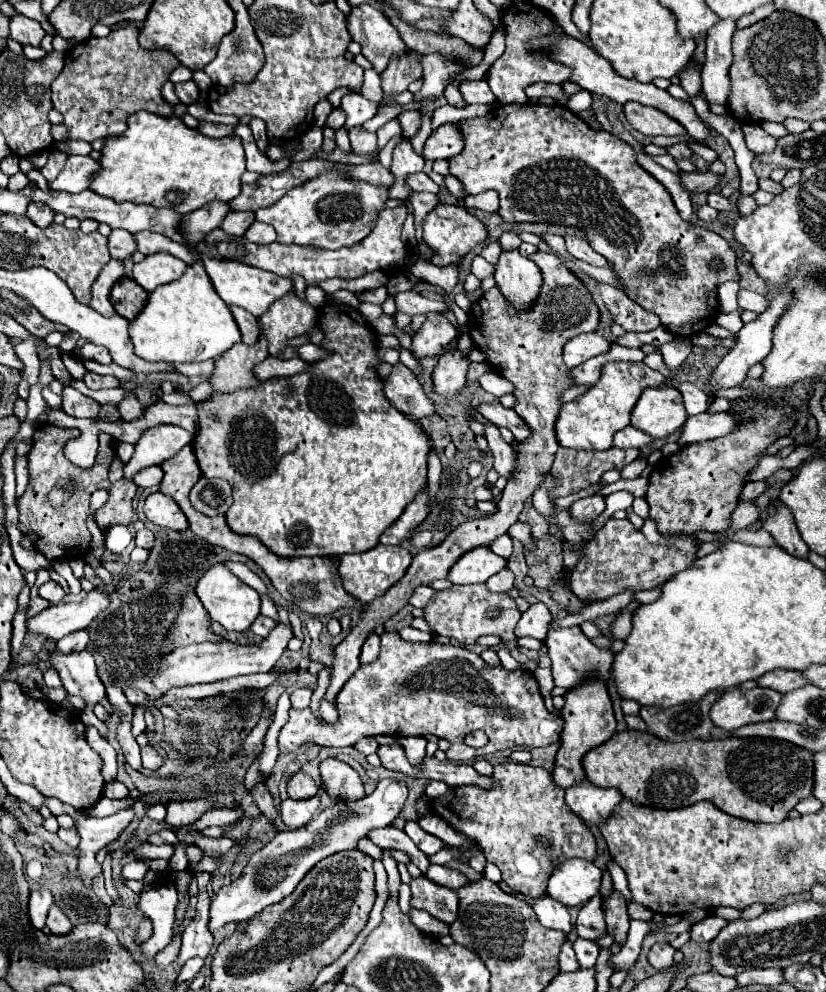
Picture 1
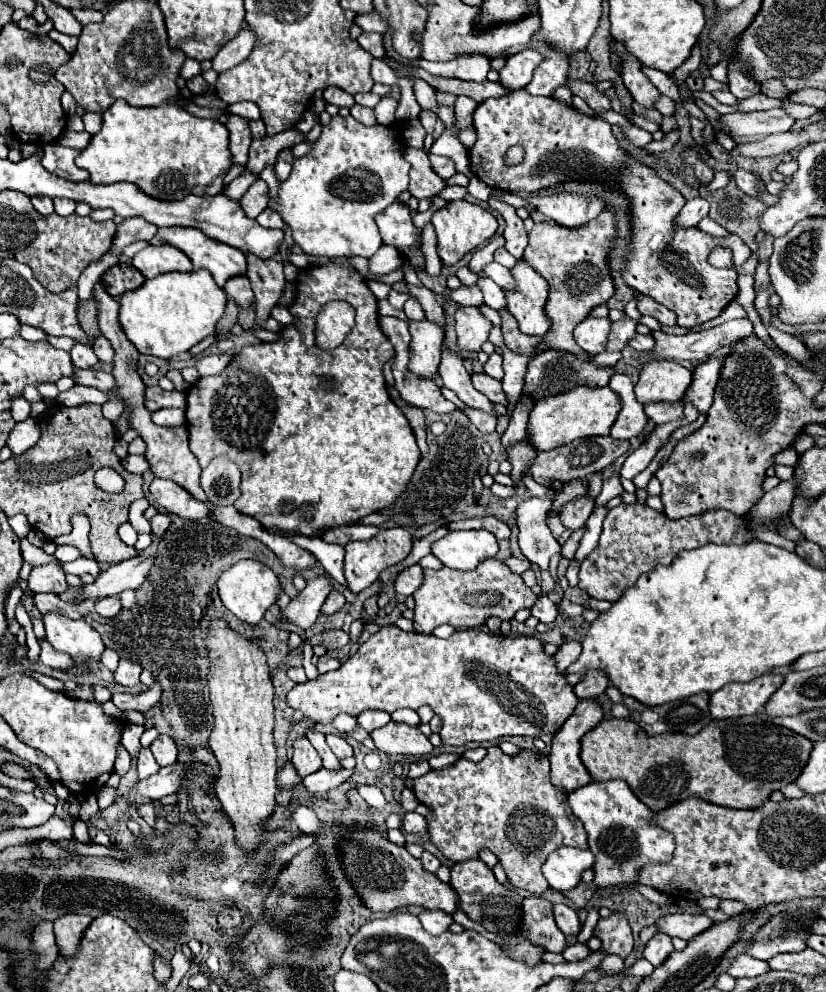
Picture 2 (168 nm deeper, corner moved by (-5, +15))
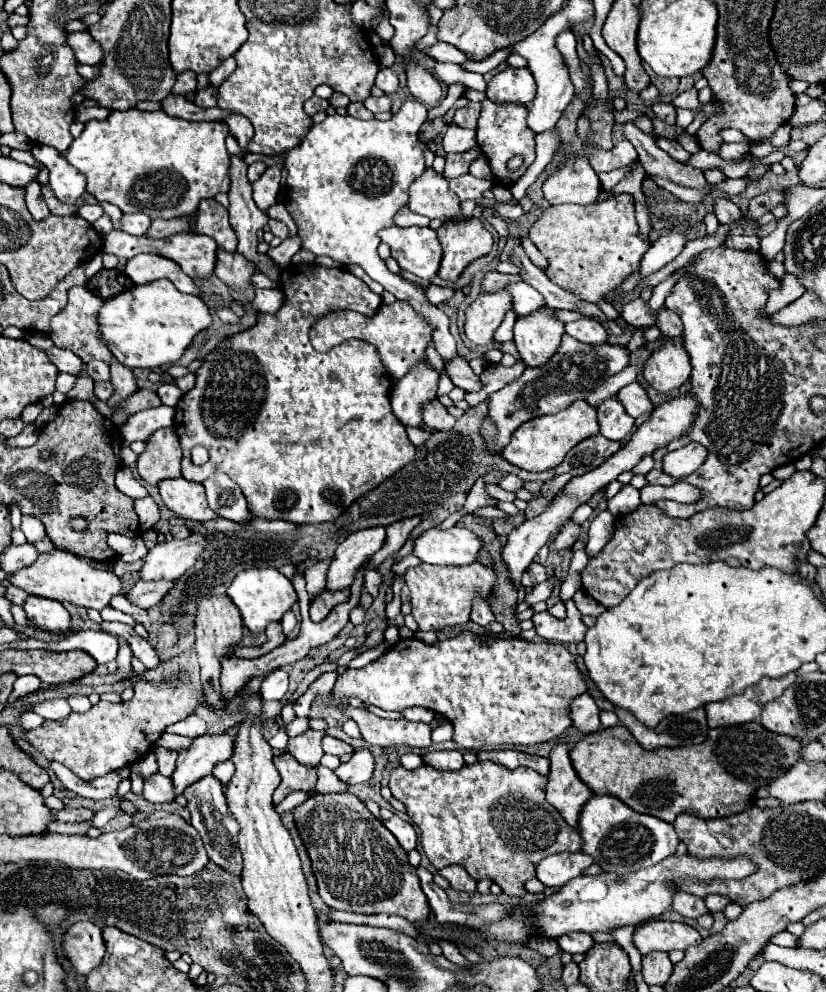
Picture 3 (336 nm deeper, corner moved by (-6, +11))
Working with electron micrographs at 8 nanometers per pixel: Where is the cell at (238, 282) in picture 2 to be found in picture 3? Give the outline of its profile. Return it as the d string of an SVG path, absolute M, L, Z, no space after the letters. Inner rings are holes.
M218 249L218 263L216 263L216 275L222 279L230 289L244 291L250 285L250 277L254 267L240 257L240 253L228 253L224 249Z

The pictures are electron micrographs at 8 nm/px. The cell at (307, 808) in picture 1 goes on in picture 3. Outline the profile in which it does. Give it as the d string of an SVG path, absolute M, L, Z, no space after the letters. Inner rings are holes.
M366 749L354 751L354 755L352 755L352 759L348 763L342 763L338 769L334 769L338 779L348 783L348 785L368 781L372 777L372 771L374 771L374 757Z

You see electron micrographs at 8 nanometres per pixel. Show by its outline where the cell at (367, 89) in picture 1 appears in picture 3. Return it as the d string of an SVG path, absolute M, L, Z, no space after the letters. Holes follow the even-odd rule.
M380 69L376 77L376 87L380 87L384 93L394 93L398 89L398 77L392 73L392 69Z

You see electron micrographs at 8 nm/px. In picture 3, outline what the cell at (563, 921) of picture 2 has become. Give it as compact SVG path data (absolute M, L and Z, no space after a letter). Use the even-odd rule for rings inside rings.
M564 933L560 935L558 945L562 951L576 955L576 953L586 953L594 945L594 941L588 933Z

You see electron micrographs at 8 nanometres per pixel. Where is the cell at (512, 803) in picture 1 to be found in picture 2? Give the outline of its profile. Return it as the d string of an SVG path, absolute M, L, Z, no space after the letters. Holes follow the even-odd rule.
M489 747L483 761L473 763L467 759L459 759L455 765L449 765L441 771L429 771L423 777L417 777L411 781L409 787L417 801L427 805L431 809L431 815L427 817L429 825L429 841L453 863L477 859L481 849L489 849L497 855L507 881L515 889L525 889L533 895L541 895L549 889L541 865L553 853L553 849L559 849L563 845L569 847L587 847L587 833L583 829L583 823L573 815L571 807L567 805L567 795L559 789L555 789L549 781L549 759L547 755L539 755L533 751L523 751L517 757L505 755L499 747Z

